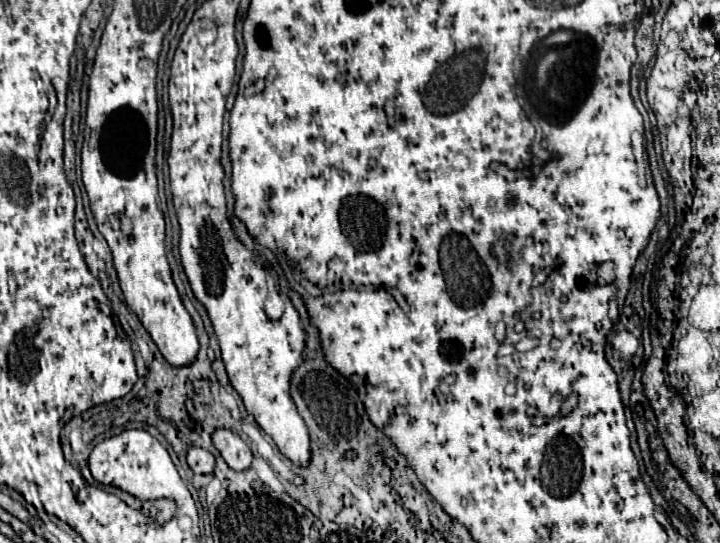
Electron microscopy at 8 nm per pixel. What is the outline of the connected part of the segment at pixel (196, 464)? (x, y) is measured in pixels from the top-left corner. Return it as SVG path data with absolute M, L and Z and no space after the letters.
M191 448L187 452L187 464L195 474L213 474L215 456L203 448Z

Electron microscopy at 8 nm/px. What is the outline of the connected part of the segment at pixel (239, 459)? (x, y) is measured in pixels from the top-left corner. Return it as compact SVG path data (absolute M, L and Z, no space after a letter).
M225 428L217 430L213 434L213 444L221 452L221 456L227 462L229 468L235 468L237 472L251 468L251 464L253 464L253 452L251 452L251 448L235 432L225 430Z

